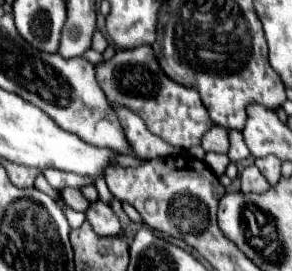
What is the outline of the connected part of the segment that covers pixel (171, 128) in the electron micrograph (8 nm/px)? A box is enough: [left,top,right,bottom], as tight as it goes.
[95,45,215,149]

